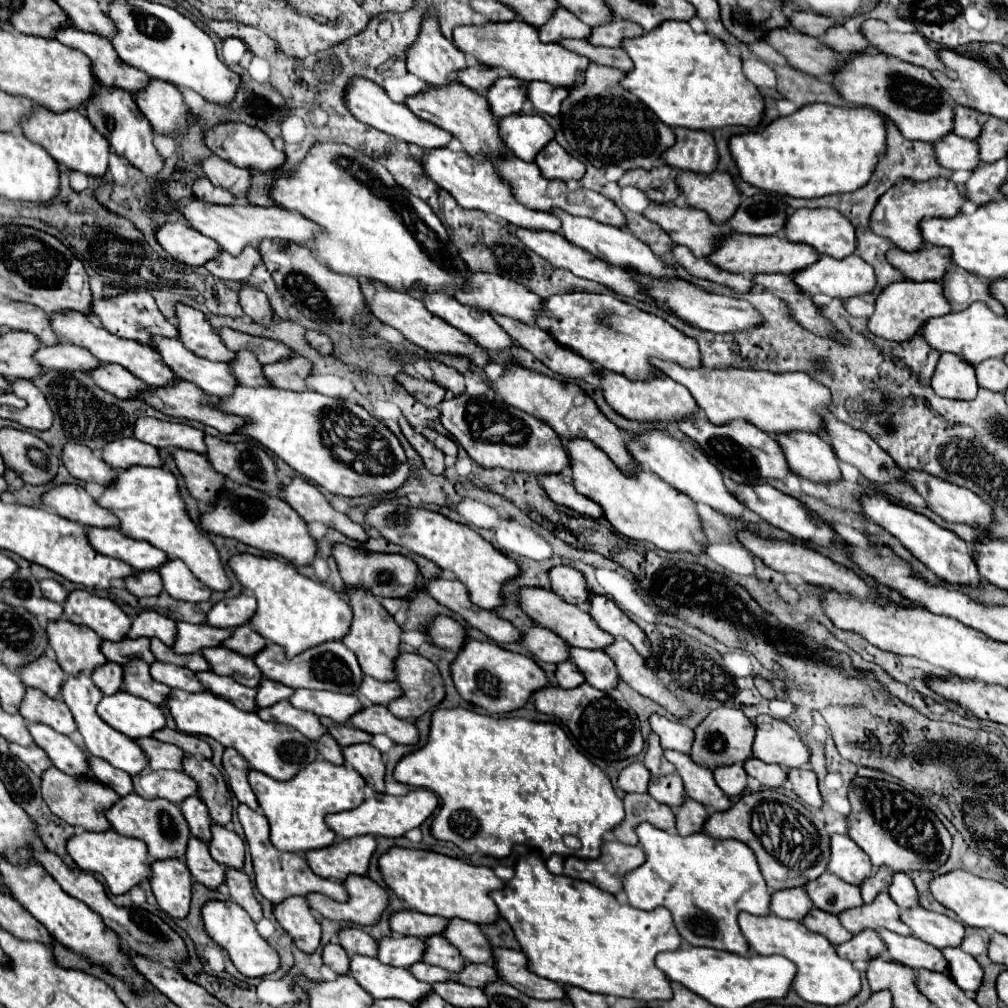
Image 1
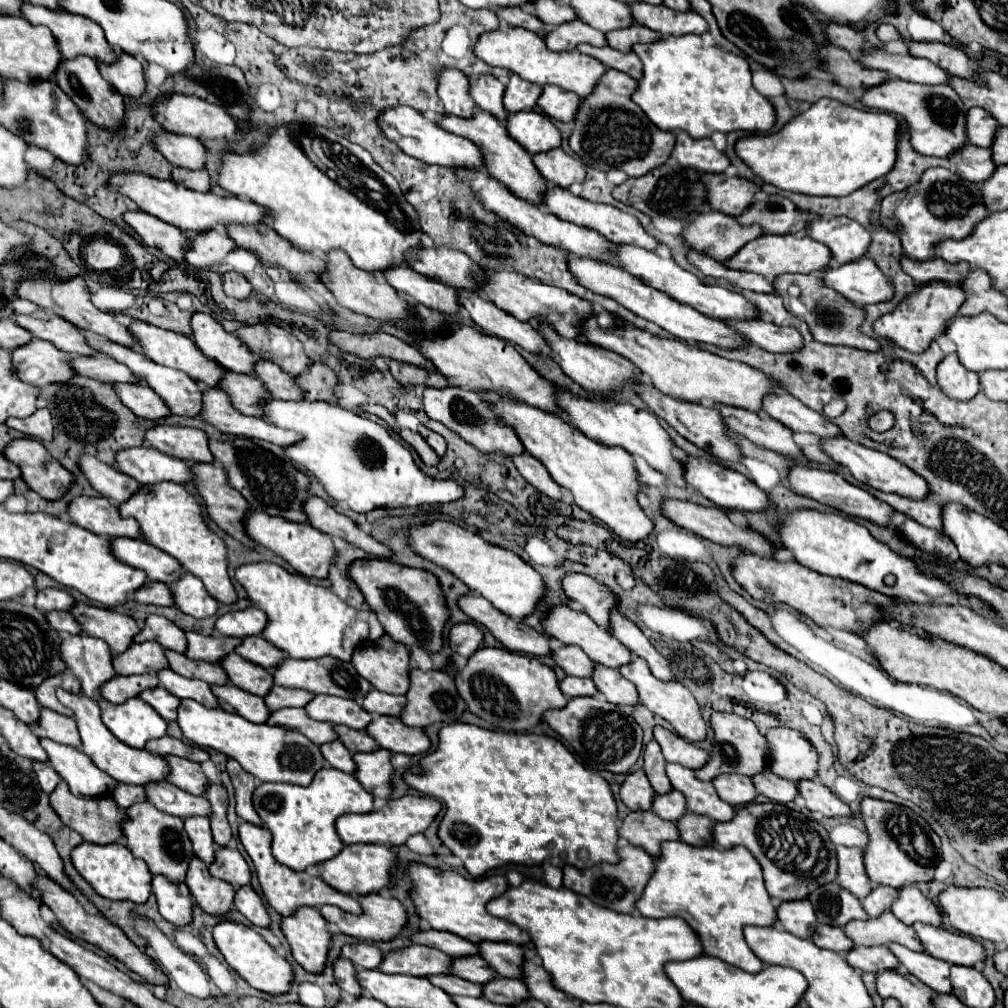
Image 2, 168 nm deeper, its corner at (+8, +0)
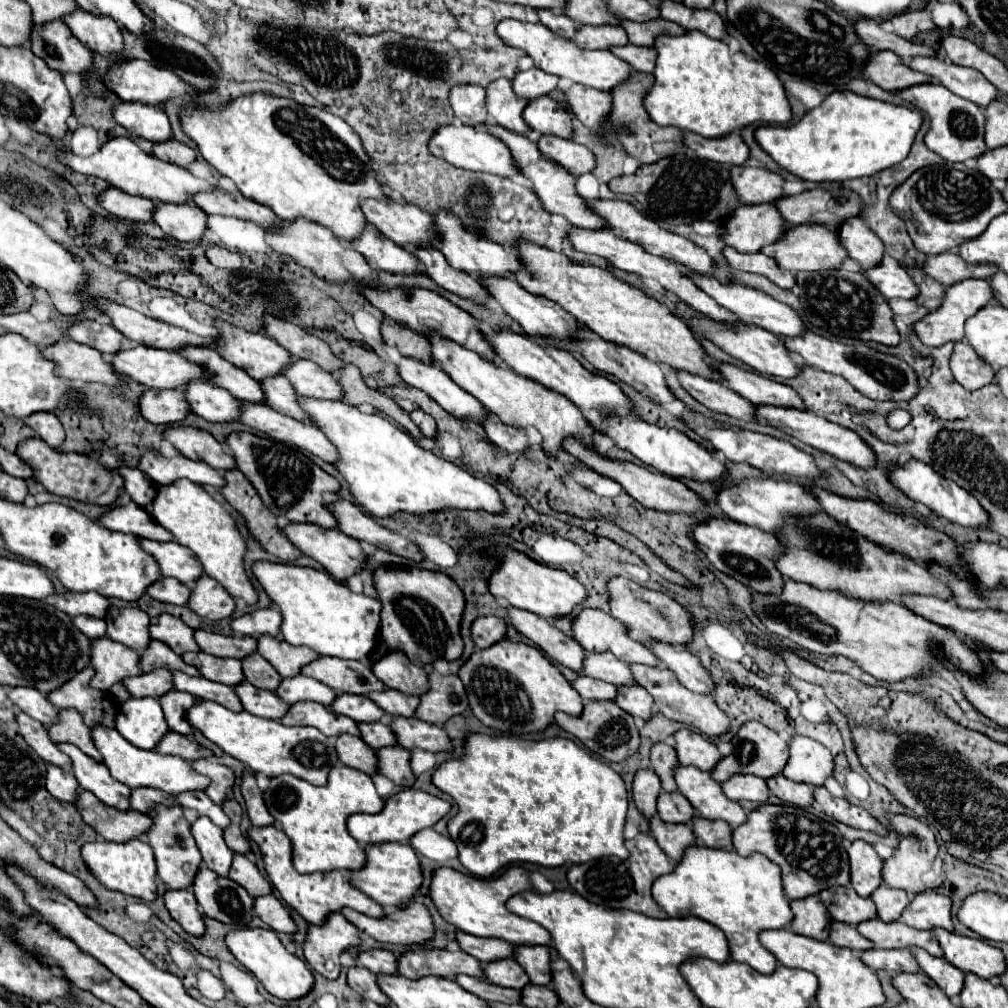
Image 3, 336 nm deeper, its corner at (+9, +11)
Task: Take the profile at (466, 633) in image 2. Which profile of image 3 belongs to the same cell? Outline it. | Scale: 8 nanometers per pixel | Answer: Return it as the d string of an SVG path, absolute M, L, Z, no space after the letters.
M497 616L477 618L473 622L471 634L473 634L473 640L475 640L477 648L483 650L483 648L487 648L491 644L497 644L501 638L505 638L507 622L503 618L497 618Z

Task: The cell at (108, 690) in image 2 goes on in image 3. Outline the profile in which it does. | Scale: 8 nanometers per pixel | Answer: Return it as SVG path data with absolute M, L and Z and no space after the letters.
M155 670L155 672L149 672L149 674L125 678L123 684L127 686L127 690L135 698L147 698L147 696L157 698L157 696L163 696L163 694L167 694L175 688L171 684L171 672L169 670Z

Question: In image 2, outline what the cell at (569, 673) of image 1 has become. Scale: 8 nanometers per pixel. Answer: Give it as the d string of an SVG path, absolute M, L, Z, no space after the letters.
M566 675L560 681L560 691L564 693L566 699L580 697L580 695L596 695L596 687L592 679L576 679L574 675Z

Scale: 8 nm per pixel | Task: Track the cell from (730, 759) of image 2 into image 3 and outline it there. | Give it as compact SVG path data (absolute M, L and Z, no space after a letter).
M747 722L739 730L739 734L733 738L733 746L735 746L735 752L731 756L723 758L715 766L715 770L711 772L711 776L719 784L727 782L735 774L755 774L755 776L765 778L765 780L773 778L773 776L777 776L777 774L783 772L783 768L785 768L785 764L789 760L789 748L787 748L785 740L777 732L773 732L771 728L763 726L761 722Z

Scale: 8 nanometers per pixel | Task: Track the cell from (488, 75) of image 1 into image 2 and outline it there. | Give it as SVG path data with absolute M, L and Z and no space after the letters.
M480 75L470 79L470 95L476 101L476 105L484 111L490 111L500 121L506 121L508 113L502 107L502 95L504 85L494 75Z

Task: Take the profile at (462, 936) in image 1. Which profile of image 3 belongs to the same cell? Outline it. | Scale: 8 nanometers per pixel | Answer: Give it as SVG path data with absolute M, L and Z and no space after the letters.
M545 946L517 948L515 960L525 968L531 978L531 984L549 986L551 984L551 956Z

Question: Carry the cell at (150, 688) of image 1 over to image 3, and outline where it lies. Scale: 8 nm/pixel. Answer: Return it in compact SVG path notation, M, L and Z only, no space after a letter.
M173 690L173 692L165 694L165 696L161 696L159 702L163 706L165 720L167 720L171 730L175 730L177 734L183 734L183 736L191 736L191 732L195 732L191 728L189 720L185 718L187 716L187 708L191 708L191 704L195 704L195 696L191 696L187 692Z

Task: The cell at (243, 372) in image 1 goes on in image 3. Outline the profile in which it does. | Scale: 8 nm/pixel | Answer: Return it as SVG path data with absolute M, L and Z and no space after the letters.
M295 360L283 372L299 396L311 396L319 400L343 400L345 392L337 384L331 372L325 372L311 360Z

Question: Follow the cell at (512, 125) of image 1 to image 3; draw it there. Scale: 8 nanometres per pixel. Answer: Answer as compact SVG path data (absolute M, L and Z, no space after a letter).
M549 96L531 100L523 112L523 118L533 132L555 134L559 138L573 136L573 122L567 106Z

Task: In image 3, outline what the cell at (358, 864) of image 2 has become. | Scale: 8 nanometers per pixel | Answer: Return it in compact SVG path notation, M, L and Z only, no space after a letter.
M389 842L389 844L373 844L365 846L367 852L367 868L351 872L353 886L365 892L369 898L377 900L385 908L405 908L423 884L423 870L415 850L409 844Z

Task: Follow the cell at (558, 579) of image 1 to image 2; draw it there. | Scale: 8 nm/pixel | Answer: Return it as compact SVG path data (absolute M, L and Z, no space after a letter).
M566 573L562 577L562 589L572 603L580 603L584 613L592 617L600 627L608 629L608 613L616 607L616 597L604 585L582 573Z

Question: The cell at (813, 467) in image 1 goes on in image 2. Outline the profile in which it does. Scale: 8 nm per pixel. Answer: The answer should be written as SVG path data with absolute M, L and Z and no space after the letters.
M716 407L722 417L724 423L736 431L738 435L750 439L752 443L776 451L784 457L802 457L802 449L800 445L794 443L794 431L784 427L780 421L762 415L762 413L752 413L746 409L738 409L738 407Z

